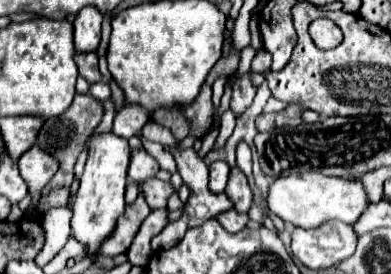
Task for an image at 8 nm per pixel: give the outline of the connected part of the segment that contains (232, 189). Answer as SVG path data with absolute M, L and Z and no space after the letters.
M232 168L230 180L226 186L226 196L232 200L234 210L240 214L248 214L252 206L252 190L248 186L248 180L240 168Z

